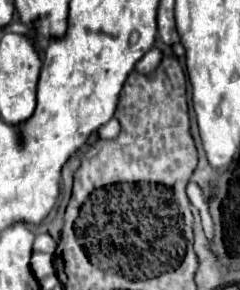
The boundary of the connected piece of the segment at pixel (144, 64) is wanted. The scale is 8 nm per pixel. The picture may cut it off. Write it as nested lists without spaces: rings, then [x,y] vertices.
[[[154,47],[154,49],[150,49],[150,51],[136,63],[136,71],[142,73],[142,75],[148,75],[148,73],[152,73],[152,71],[158,67],[160,59],[162,59],[162,53]]]

